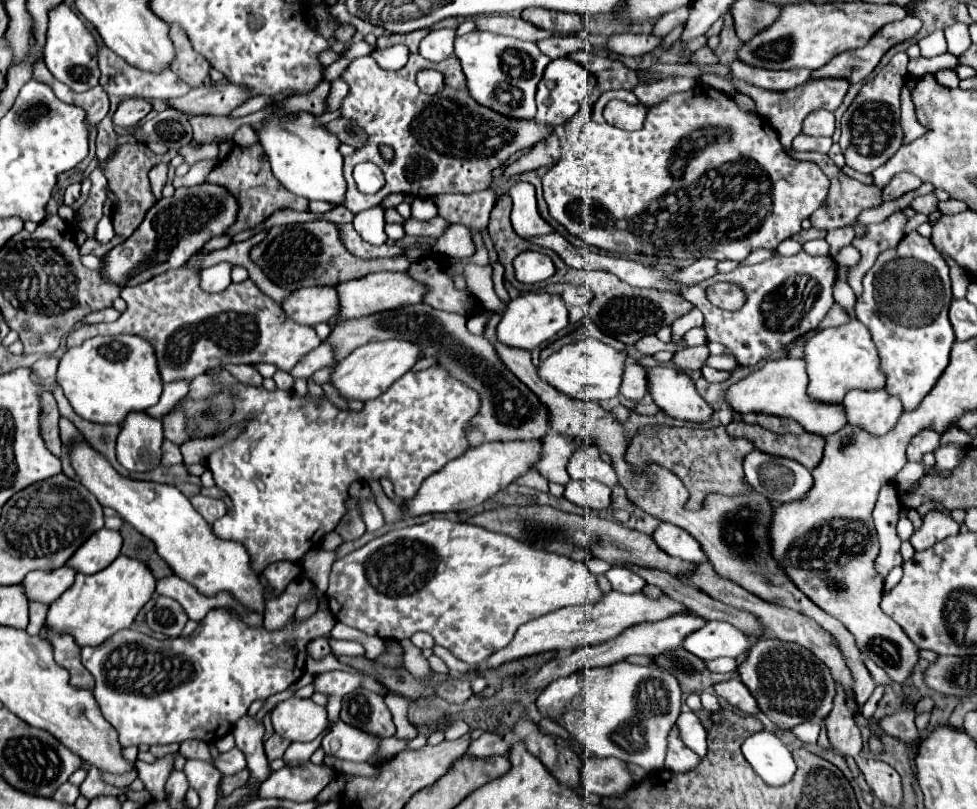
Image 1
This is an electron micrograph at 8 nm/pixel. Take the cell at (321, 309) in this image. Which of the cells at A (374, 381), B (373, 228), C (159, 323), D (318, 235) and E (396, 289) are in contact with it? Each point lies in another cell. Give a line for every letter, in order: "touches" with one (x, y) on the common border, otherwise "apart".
A: apart
B: apart
C: touches (290, 318)
D: touches (312, 287)
E: touches (338, 303)

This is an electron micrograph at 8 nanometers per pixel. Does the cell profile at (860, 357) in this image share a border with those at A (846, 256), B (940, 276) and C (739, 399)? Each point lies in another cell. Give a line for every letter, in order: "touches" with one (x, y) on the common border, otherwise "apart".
A: apart
B: touches (876, 349)
C: touches (807, 384)

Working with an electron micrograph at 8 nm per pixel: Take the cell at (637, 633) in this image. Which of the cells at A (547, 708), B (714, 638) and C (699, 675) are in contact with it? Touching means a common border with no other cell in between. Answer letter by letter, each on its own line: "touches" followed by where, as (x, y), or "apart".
A: touches (565, 676)
B: touches (693, 632)
C: touches (668, 651)

